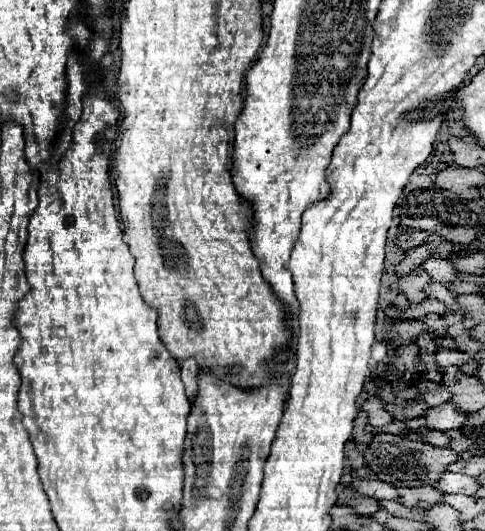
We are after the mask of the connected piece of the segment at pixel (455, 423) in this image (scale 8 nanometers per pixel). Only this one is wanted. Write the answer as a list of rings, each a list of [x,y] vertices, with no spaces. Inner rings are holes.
[[[441,404],[441,406],[435,406],[435,408],[429,408],[425,412],[425,428],[427,430],[441,430],[441,432],[447,432],[451,428],[459,428],[463,422],[465,422],[467,414],[463,412],[457,412],[451,404]]]

